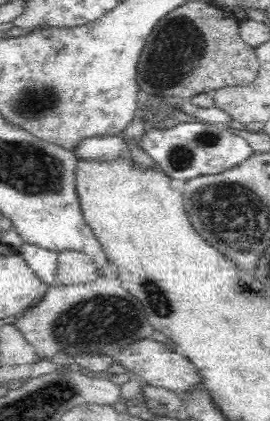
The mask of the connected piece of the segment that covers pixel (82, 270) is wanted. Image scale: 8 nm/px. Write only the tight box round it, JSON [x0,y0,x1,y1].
[54,250,97,285]

